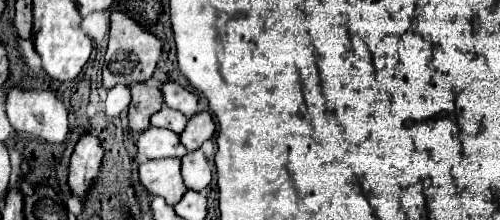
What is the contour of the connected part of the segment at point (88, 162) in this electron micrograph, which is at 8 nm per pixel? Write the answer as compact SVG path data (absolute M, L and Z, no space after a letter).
M89 134L81 136L71 156L71 166L69 166L69 186L75 196L85 198L85 190L91 188L93 180L99 174L101 158L103 158L103 148L99 140Z

